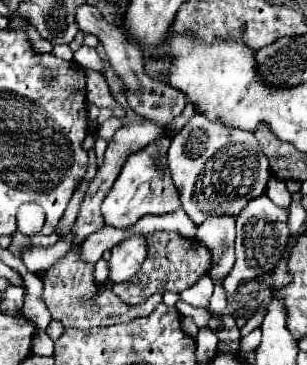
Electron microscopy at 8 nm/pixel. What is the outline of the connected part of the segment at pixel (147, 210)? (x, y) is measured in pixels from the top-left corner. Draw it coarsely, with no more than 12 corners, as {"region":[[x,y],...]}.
{"region":[[153,144],[135,152],[101,204],[107,226],[181,206],[169,168],[157,176]]}

